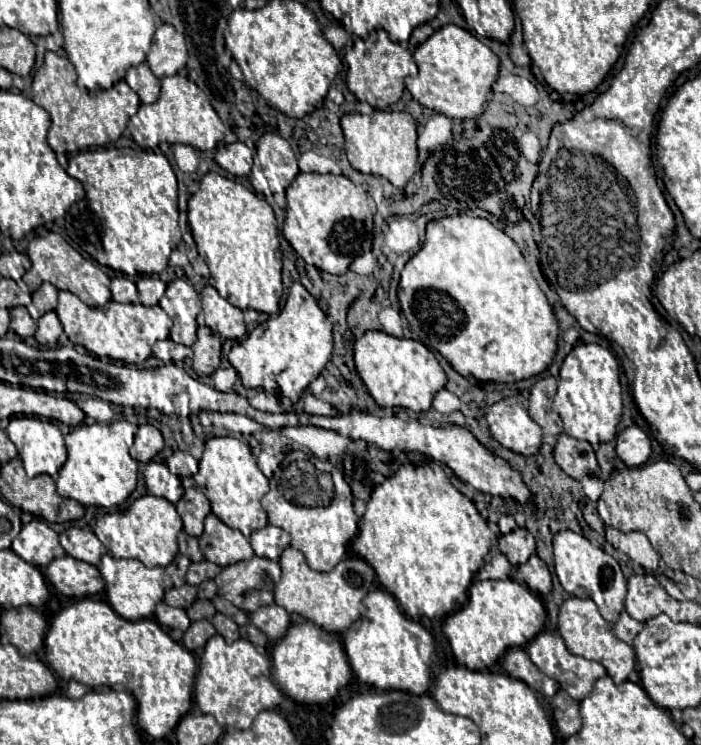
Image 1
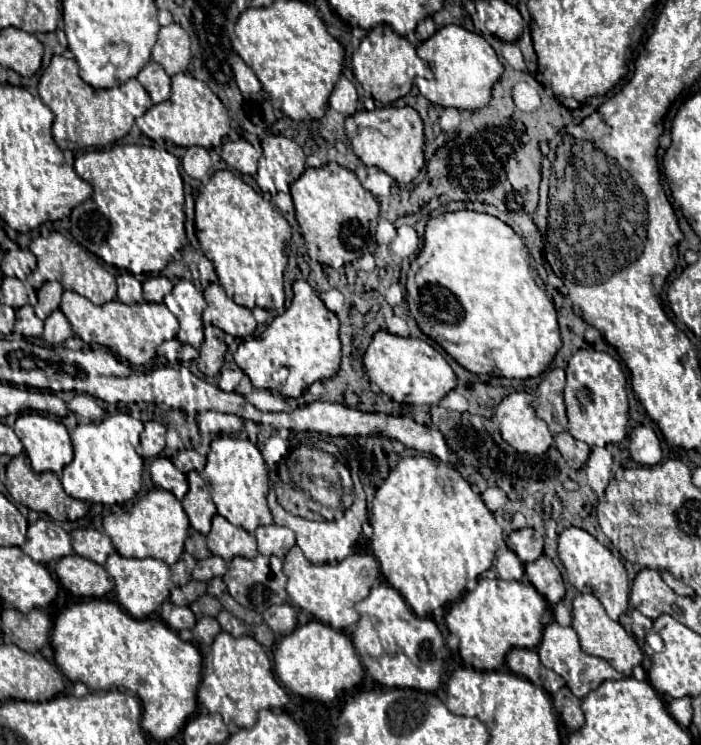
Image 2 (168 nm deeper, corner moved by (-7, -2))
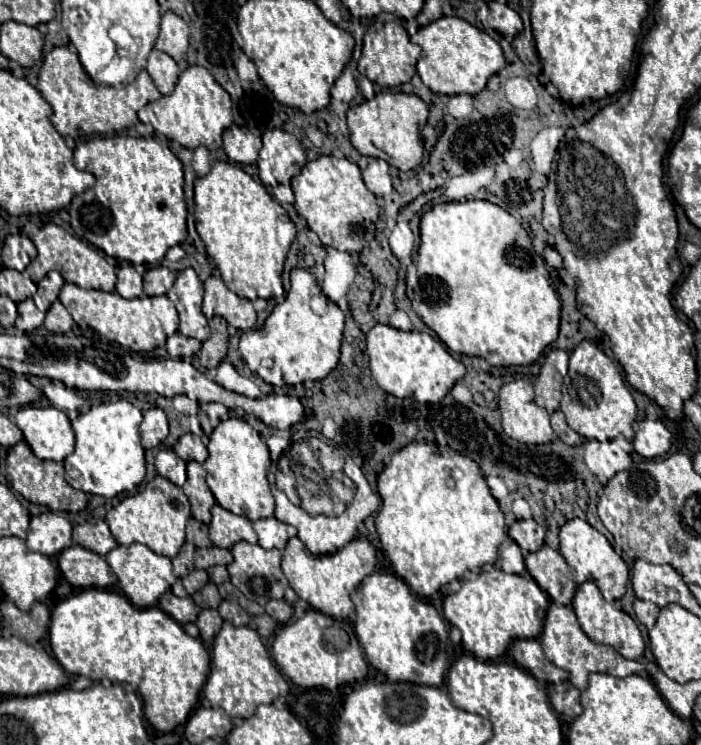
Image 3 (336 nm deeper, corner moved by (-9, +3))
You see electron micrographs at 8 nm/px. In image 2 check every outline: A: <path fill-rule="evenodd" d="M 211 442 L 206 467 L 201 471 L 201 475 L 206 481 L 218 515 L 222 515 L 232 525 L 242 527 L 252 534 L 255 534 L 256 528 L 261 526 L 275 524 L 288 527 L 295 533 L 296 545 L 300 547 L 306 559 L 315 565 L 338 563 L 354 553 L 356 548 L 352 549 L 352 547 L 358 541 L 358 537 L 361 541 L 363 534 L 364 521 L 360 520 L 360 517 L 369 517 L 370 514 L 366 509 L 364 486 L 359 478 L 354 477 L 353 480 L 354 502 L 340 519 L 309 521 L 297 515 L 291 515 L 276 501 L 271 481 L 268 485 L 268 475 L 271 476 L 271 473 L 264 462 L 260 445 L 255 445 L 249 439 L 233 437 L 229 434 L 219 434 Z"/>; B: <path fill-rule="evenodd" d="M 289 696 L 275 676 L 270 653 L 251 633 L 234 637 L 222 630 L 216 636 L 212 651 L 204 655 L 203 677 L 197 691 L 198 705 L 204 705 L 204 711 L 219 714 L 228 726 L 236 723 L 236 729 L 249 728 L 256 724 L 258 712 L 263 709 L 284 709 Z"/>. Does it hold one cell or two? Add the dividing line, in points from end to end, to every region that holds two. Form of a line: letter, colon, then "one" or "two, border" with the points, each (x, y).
A: two, border (271, 488), (267, 492), (266, 504), (273, 523)
B: one

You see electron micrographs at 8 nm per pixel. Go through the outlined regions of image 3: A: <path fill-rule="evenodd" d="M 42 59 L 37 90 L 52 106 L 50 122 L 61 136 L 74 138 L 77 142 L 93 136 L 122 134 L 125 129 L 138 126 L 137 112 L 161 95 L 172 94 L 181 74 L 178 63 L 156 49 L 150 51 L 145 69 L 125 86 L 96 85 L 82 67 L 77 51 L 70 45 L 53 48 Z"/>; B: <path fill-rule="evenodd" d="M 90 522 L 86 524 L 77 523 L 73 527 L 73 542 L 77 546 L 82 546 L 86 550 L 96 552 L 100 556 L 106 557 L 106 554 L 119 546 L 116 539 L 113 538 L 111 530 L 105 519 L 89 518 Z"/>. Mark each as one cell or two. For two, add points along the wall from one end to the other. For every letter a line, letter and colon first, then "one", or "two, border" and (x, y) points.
A: two, border (145, 68), (153, 82), (160, 95)
B: one

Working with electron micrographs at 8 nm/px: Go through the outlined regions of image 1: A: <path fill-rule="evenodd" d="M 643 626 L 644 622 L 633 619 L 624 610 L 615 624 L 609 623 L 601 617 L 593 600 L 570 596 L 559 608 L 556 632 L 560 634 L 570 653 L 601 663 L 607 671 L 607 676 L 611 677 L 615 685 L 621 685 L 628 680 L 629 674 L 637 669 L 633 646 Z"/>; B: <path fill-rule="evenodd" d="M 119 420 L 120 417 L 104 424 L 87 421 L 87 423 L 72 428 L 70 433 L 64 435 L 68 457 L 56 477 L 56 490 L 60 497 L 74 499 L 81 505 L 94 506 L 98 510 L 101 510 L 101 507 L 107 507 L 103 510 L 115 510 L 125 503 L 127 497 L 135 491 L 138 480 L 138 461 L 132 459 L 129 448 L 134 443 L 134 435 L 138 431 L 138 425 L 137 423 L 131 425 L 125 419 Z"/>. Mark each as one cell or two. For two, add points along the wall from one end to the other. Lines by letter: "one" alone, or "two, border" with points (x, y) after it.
A: two, border (612, 624), (612, 632), (632, 647)
B: one

